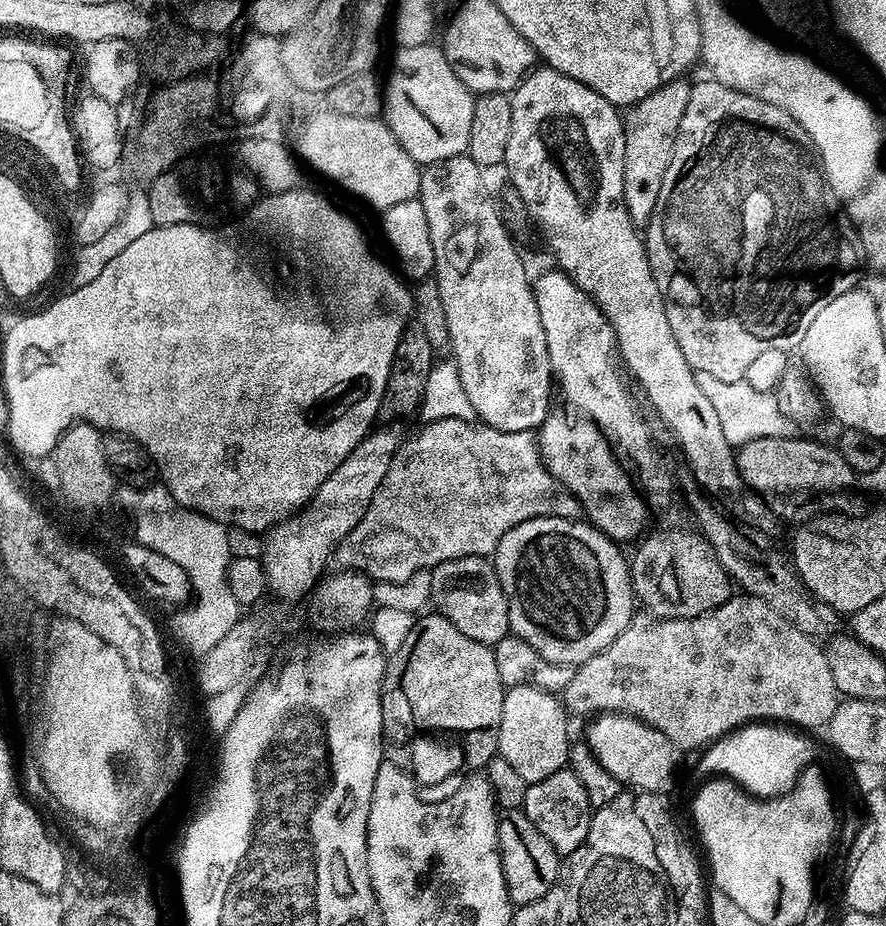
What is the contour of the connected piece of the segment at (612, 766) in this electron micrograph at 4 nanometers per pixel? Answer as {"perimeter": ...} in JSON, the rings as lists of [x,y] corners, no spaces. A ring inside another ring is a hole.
{"perimeter":[[[609,713],[597,717],[588,728],[586,743],[592,752],[614,774],[621,786],[628,784],[637,793],[668,794],[676,780],[676,755],[678,749],[657,728],[644,724],[634,716]]]}

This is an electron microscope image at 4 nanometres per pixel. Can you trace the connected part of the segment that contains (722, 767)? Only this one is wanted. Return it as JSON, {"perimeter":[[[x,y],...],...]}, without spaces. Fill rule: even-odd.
{"perimeter":[[[753,722],[703,749],[700,768],[705,777],[727,778],[757,798],[780,796],[790,791],[796,785],[796,777],[815,761],[812,759],[816,756],[816,748],[804,736],[807,735],[784,726]]]}

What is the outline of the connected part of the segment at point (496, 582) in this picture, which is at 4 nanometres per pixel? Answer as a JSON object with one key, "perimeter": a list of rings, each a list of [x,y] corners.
{"perimeter":[[[463,556],[457,560],[447,560],[445,564],[440,565],[438,587],[435,589],[434,600],[436,604],[440,603],[439,615],[454,622],[454,626],[458,626],[458,630],[462,630],[462,634],[466,634],[466,638],[474,638],[474,642],[494,646],[510,634],[512,626],[508,609],[510,597],[508,591],[502,586],[500,576],[496,573],[496,565],[491,559],[483,556]]]}

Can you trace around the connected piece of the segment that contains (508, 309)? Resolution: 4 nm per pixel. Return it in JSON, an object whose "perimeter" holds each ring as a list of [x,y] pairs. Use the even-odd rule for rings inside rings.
{"perimeter":[[[455,156],[423,169],[418,198],[426,210],[434,238],[434,283],[440,287],[442,304],[446,306],[450,356],[462,378],[466,398],[470,398],[470,406],[474,406],[477,417],[489,428],[535,433],[548,417],[552,392],[554,396],[546,330],[542,330],[542,314],[538,314],[533,281],[530,276],[528,280],[524,260],[500,217],[492,176],[489,169],[478,166],[471,156]]]}

